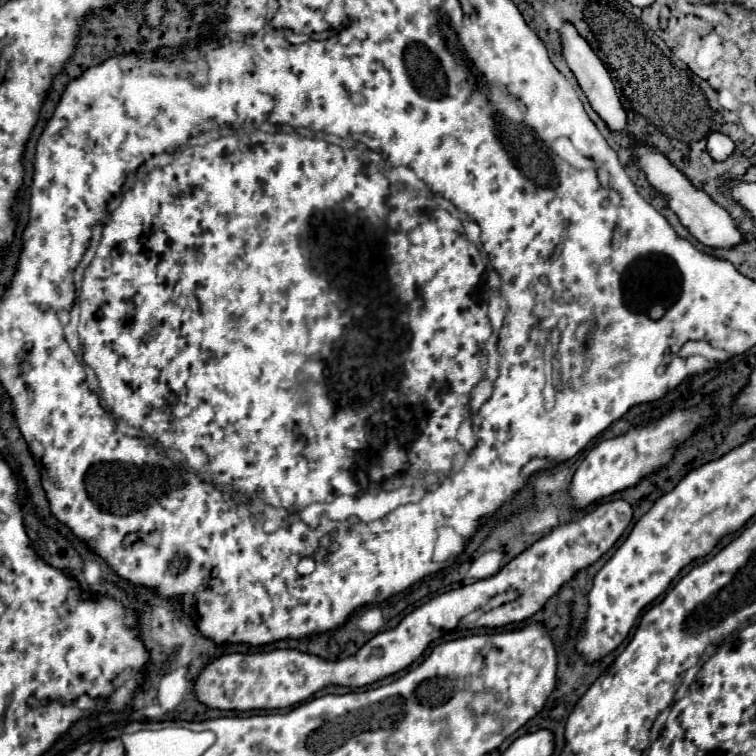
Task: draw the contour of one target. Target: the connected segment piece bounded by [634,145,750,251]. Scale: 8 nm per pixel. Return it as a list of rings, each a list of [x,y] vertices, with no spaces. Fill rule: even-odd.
[[[636,145],[634,149],[636,149],[636,161],[638,161],[640,169],[646,173],[650,185],[668,197],[668,203],[674,209],[674,213],[680,217],[682,225],[702,245],[716,251],[716,249],[734,249],[742,243],[750,243],[750,239],[744,237],[744,233],[740,231],[736,221],[730,217],[730,213],[726,209],[722,209],[718,203],[714,203],[704,191],[696,189],[662,153],[656,153],[654,149],[650,149],[646,145]]]

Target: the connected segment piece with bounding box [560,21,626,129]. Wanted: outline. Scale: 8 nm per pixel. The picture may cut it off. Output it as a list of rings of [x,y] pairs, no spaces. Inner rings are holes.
[[[570,21],[562,23],[562,27],[560,27],[560,41],[562,41],[562,55],[564,55],[570,71],[578,79],[582,91],[586,93],[592,109],[606,121],[606,125],[610,129],[624,129],[626,127],[626,113],[624,113],[624,109],[620,105],[620,97],[616,93],[616,87],[614,87],[614,83],[610,79],[610,73],[606,71],[604,63],[590,49],[590,45],[580,37],[580,33],[576,31],[576,27]]]

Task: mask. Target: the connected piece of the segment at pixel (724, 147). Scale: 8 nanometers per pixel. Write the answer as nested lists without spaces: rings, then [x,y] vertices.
[[[714,131],[714,133],[708,135],[706,149],[708,149],[708,153],[710,153],[710,157],[712,157],[714,161],[724,161],[724,159],[728,159],[728,157],[734,153],[736,143],[734,143],[728,135]]]

